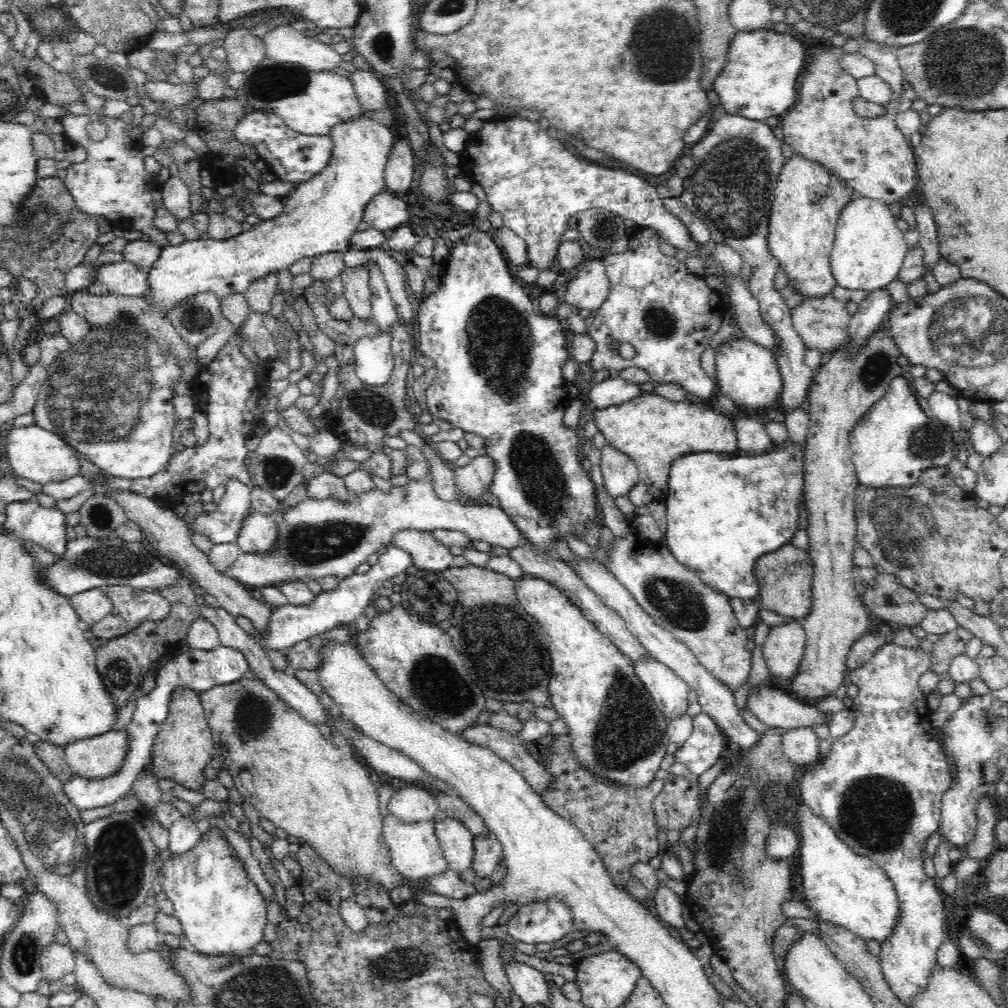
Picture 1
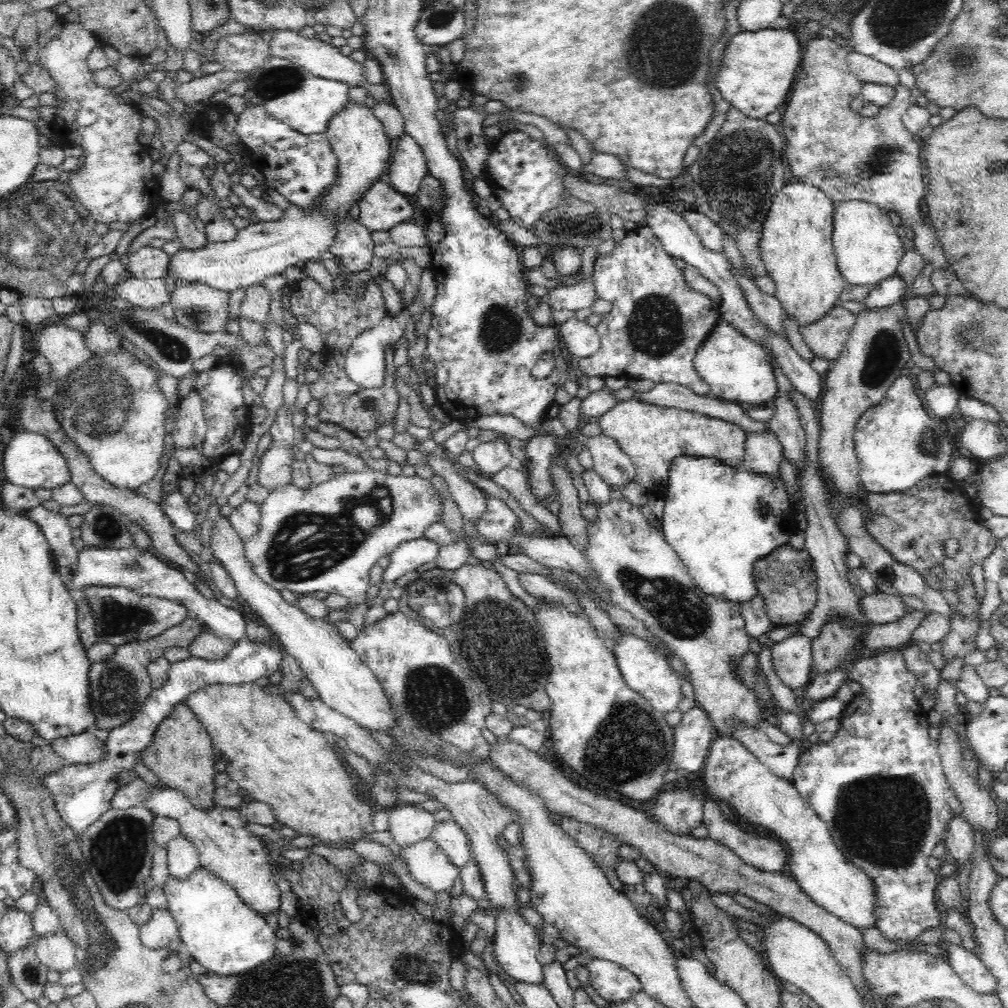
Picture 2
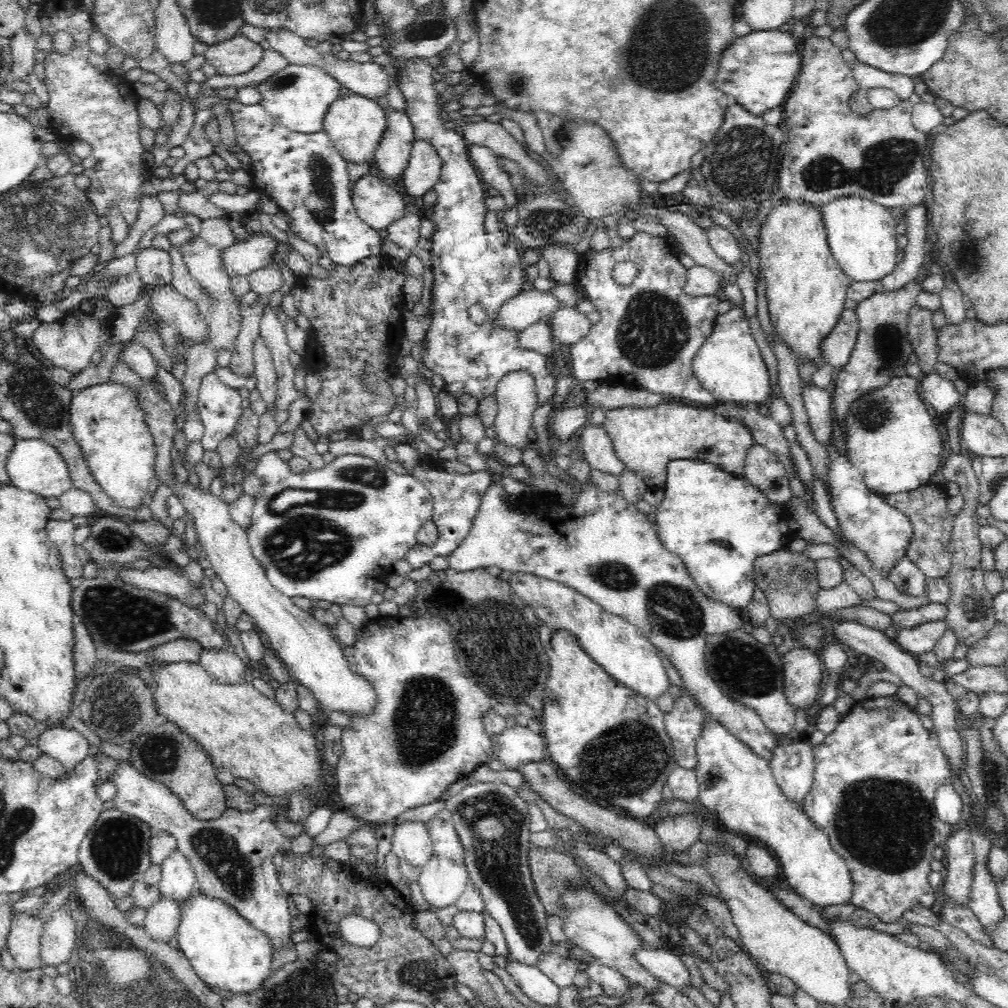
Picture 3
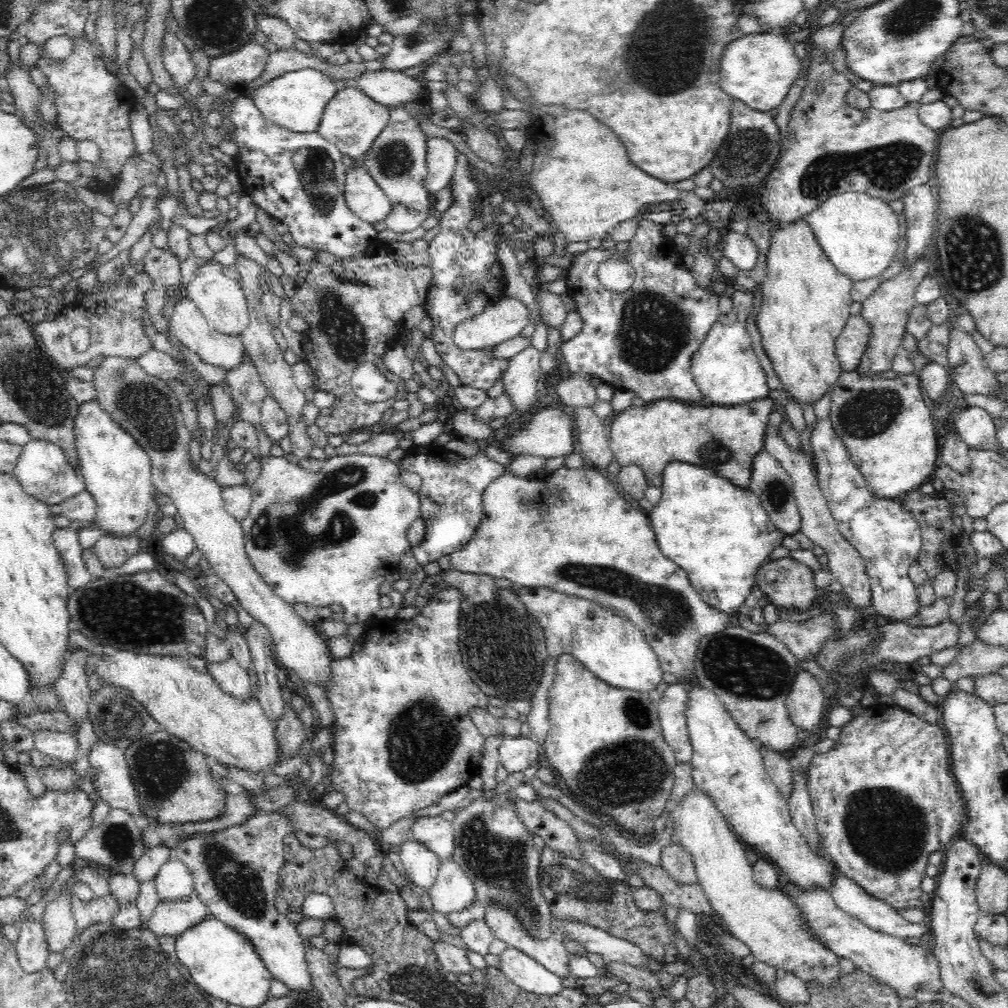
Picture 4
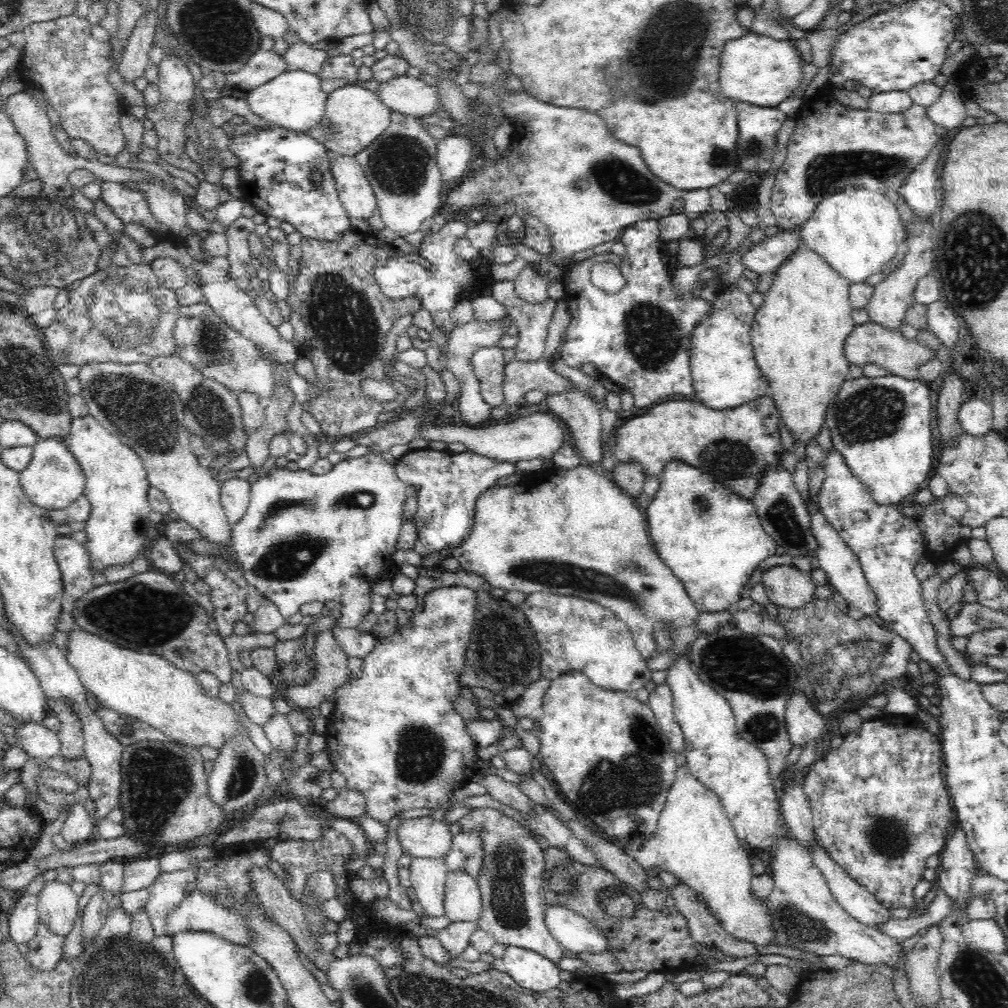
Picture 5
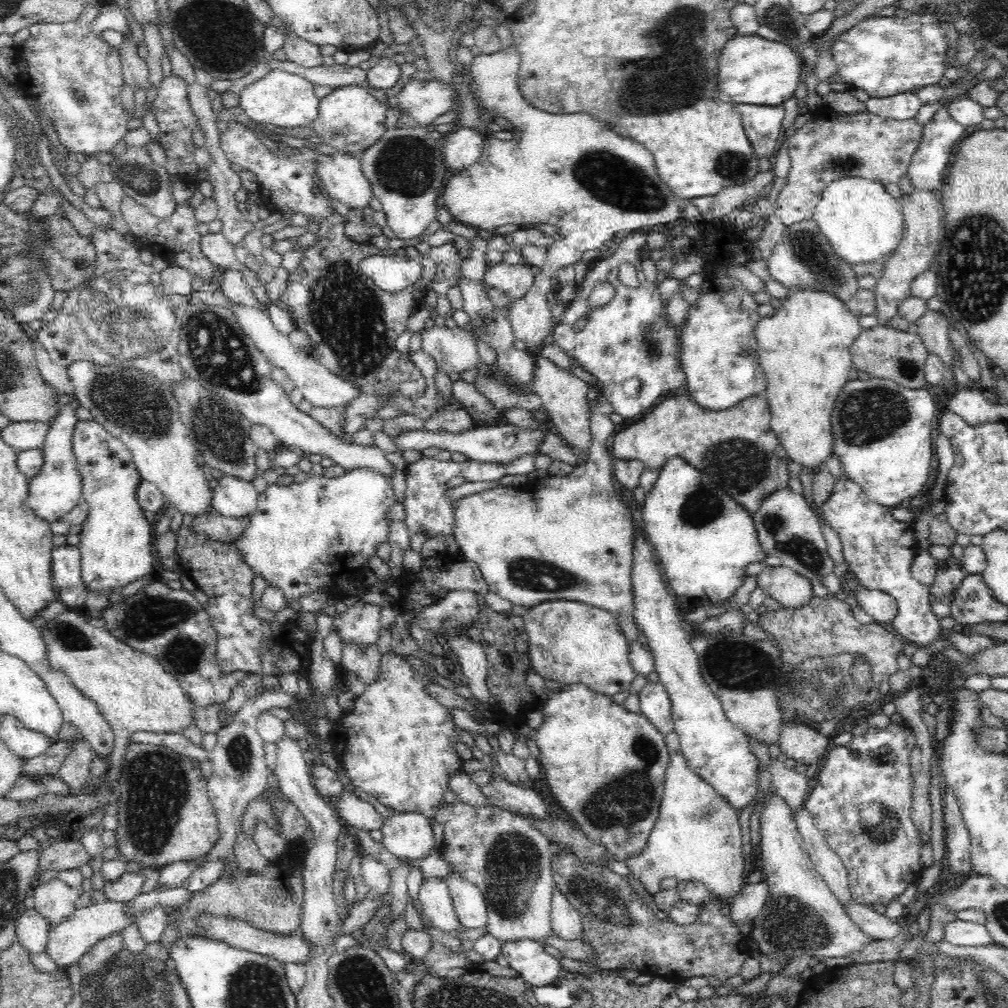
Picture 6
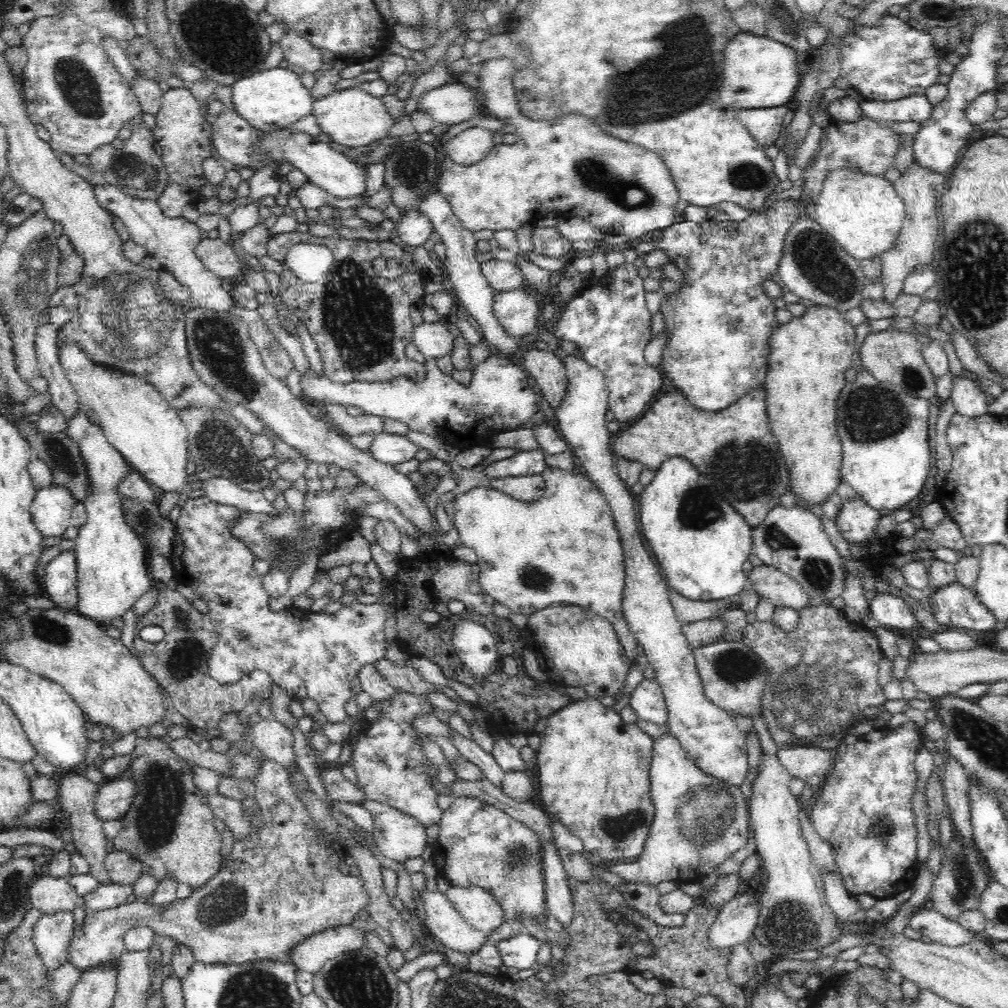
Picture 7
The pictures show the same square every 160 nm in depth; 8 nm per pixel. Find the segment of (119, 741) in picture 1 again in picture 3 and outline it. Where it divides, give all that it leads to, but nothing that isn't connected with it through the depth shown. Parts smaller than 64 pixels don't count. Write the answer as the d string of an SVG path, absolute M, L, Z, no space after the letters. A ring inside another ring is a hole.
M58 726L50 727L37 738L41 752L58 760L67 770L87 758L91 746L82 733Z

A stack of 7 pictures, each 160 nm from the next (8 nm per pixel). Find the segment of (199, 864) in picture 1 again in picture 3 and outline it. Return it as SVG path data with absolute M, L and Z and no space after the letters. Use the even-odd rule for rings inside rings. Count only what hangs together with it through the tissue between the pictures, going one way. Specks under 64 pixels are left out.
M194 889L188 899L179 901L181 912L177 928L179 949L198 977L210 987L229 991L234 997L260 990L273 972L271 950L266 936L243 920L234 908Z

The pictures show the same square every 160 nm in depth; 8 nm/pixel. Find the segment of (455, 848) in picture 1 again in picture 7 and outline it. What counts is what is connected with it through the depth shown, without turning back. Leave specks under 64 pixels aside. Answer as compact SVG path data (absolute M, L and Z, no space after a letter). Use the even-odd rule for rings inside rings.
M368 798L359 805L371 813L373 840L386 858L402 864L424 852L427 845L426 828L414 817Z

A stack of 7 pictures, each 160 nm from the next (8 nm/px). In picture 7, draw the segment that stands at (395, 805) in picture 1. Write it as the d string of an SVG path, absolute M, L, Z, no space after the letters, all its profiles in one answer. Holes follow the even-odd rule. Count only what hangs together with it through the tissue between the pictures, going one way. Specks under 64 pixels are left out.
M426 890L422 897L426 930L434 936L438 945L448 946L468 956L478 953L486 942L486 934L473 929L463 920L446 893Z

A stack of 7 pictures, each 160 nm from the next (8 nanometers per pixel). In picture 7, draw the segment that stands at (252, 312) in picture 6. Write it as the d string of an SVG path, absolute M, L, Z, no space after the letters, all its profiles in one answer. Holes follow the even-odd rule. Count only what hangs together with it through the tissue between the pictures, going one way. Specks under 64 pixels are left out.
M450 319L446 321L446 327L454 334L454 350L451 352L450 361L453 369L470 370L470 378L466 382L458 382L458 378L444 375L435 359L427 359L424 363L425 372L421 377L410 377L408 375L396 375L386 382L349 382L338 384L331 381L326 375L308 371L301 376L301 396L312 403L322 405L326 402L341 404L342 406L356 406L364 415L374 415L384 420L394 420L406 425L408 430L414 430L414 434L426 434L426 438L434 438L438 446L450 446L450 450L474 450L474 446L486 446L494 448L494 437L498 433L509 432L509 430L520 430L526 426L526 422L542 409L544 400L534 378L523 368L523 361L519 357L509 357L509 354L486 354L486 358L474 358L474 345L466 342L466 337L454 326Z

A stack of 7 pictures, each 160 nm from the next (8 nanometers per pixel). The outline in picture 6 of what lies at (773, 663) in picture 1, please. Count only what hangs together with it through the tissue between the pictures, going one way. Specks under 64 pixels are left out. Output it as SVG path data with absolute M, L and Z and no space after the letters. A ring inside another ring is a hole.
M786 722L782 725L778 743L789 763L801 762L807 767L817 764L820 768L832 745L832 739L815 732L806 724Z

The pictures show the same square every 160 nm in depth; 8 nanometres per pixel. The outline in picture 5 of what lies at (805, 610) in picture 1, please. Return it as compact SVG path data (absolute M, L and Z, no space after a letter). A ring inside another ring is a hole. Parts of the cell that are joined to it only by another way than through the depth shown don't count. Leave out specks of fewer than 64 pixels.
M793 565L774 566L763 572L762 584L771 602L783 608L800 609L815 598L811 573Z

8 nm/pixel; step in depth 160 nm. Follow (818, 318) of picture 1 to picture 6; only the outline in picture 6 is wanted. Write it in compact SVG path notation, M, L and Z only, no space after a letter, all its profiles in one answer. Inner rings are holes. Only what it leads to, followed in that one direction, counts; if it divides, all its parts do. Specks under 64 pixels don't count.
M886 325L863 329L850 347L852 364L855 369L868 372L870 377L891 379L911 389L924 389L925 364L929 352L922 338L915 332L899 331Z

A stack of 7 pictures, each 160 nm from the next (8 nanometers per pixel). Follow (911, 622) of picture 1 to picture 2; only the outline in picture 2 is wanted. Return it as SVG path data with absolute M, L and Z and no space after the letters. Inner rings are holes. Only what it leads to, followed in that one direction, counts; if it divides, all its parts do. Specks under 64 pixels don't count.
M874 591L860 598L861 609L870 624L888 624L912 611L902 601L902 598L903 596L898 594Z

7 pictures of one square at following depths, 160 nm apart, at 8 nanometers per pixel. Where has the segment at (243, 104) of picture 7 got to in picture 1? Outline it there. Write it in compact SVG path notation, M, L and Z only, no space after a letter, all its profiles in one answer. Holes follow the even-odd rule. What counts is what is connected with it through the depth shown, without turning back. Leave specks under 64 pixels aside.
M267 57L245 73L245 86L241 93L246 95L255 110L278 115L299 134L330 135L330 130L338 123L363 115L366 111L348 78L332 72L315 72L292 62L279 62Z

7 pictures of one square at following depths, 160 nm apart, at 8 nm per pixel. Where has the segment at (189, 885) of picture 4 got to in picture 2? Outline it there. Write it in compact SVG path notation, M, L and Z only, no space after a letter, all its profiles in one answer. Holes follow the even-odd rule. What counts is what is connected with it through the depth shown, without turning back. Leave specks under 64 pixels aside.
M180 834L167 844L167 865L170 876L185 879L200 866L198 849Z

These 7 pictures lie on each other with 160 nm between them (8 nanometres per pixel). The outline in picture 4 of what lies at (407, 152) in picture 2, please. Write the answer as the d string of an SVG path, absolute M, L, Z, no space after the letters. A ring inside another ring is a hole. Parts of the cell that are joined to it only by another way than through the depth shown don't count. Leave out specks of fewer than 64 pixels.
M429 138L426 153L427 173L423 185L434 196L452 184L459 153L454 144L444 138Z

